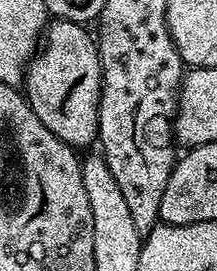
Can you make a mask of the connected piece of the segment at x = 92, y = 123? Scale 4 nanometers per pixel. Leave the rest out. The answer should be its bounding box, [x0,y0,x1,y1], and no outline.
[23,18,101,149]

